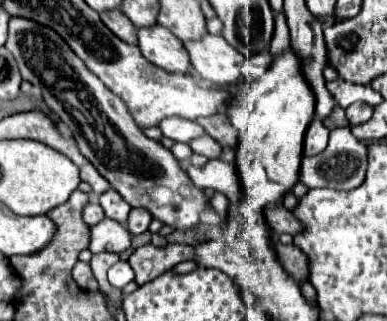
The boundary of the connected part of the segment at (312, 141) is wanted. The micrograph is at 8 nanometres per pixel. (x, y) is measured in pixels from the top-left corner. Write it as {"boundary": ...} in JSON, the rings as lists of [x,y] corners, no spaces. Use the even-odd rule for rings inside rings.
{"boundary":[[[314,119],[304,135],[304,155],[320,155],[324,147],[328,145],[328,129],[322,121]]]}

